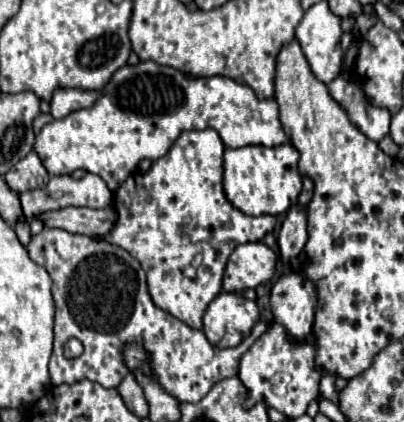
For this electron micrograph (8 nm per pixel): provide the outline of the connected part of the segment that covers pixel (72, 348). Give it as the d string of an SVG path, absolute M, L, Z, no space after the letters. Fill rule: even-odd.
M70 338L70 340L64 344L64 356L66 356L66 358L76 358L76 356L80 356L82 352L84 352L84 346L82 346L82 342L76 340L76 338Z

